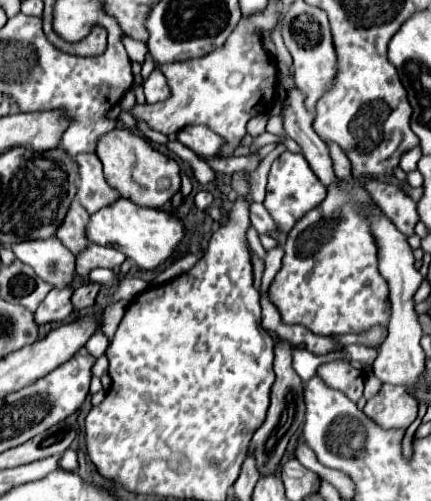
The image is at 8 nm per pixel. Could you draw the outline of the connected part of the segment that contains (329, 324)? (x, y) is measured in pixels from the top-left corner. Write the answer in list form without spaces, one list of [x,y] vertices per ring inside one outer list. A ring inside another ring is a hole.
[[[335,186],[329,190],[323,204],[307,212],[287,234],[285,240],[283,266],[275,274],[269,286],[269,300],[279,310],[283,324],[301,324],[319,336],[339,336],[339,334],[359,334],[375,324],[387,324],[389,304],[387,304],[387,282],[379,276],[377,270],[377,250],[367,222],[355,214],[351,198]]]

